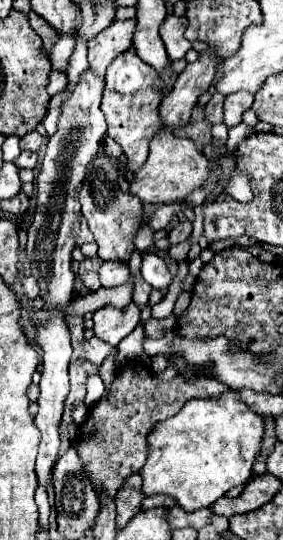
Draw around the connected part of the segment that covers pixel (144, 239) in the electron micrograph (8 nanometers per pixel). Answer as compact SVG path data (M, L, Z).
M145 224L143 228L139 228L133 244L135 244L135 248L137 248L139 252L145 252L149 246L153 246L153 230L151 230L147 224Z

